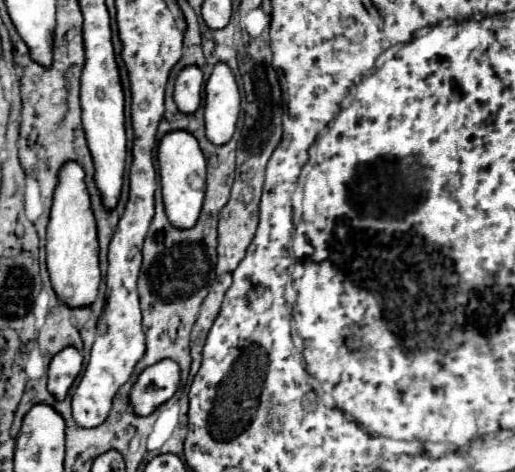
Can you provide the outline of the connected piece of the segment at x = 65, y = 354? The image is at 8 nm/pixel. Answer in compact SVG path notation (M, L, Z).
M65 347L51 359L51 365L47 371L49 375L47 387L57 399L63 399L67 395L71 383L81 371L81 365L83 365L83 355L75 347Z

